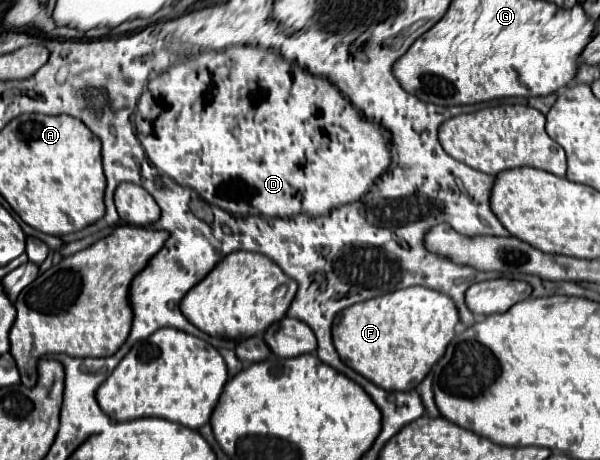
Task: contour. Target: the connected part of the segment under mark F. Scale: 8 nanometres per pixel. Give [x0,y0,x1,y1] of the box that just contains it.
[333,287,457,391]

